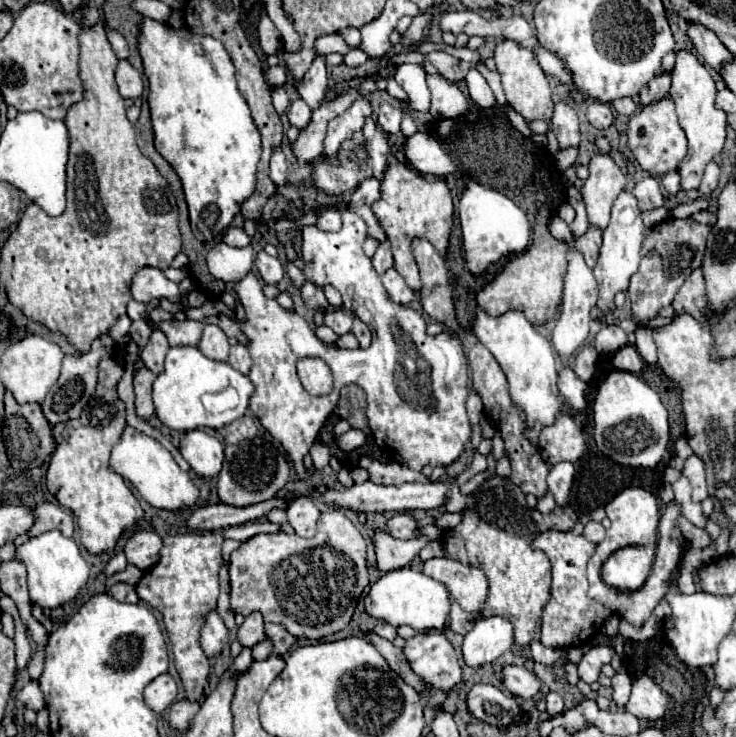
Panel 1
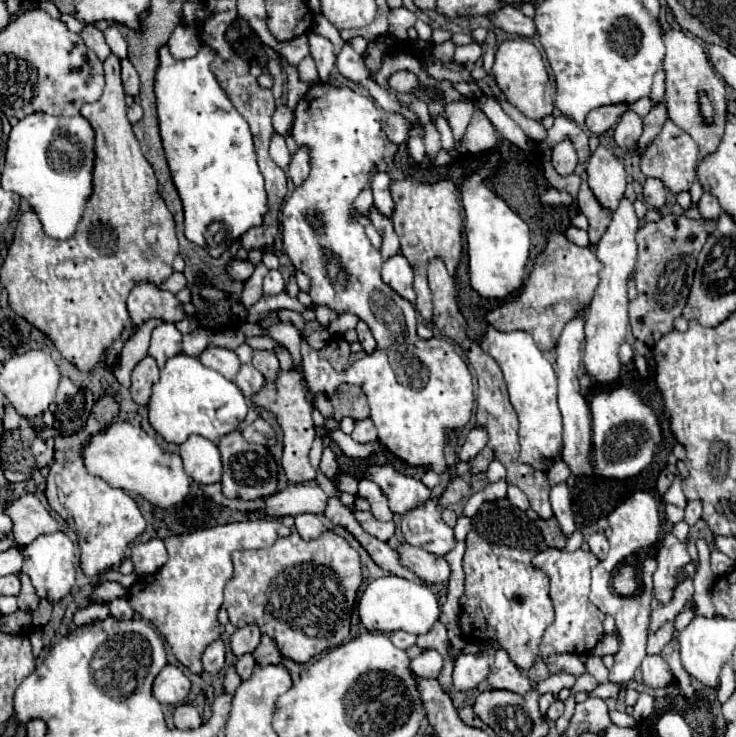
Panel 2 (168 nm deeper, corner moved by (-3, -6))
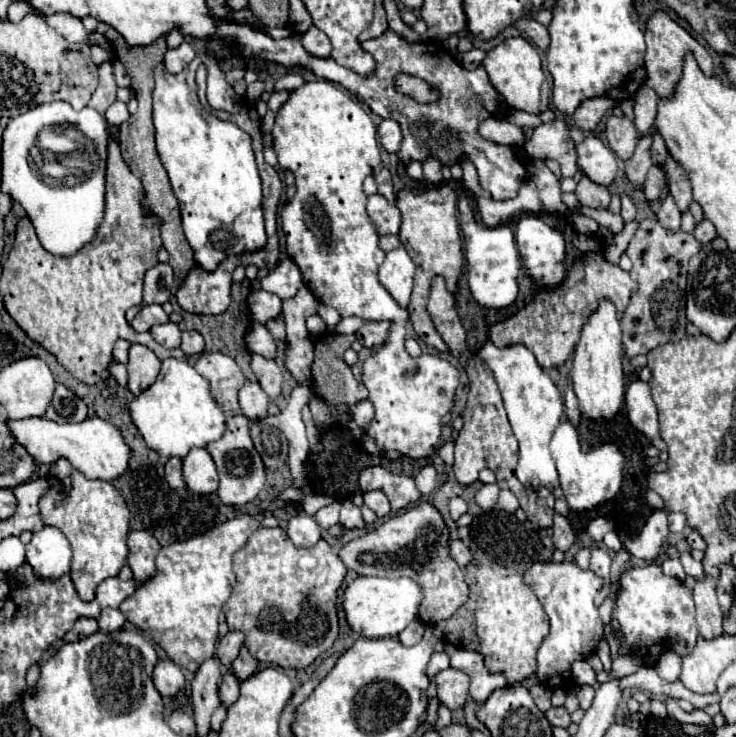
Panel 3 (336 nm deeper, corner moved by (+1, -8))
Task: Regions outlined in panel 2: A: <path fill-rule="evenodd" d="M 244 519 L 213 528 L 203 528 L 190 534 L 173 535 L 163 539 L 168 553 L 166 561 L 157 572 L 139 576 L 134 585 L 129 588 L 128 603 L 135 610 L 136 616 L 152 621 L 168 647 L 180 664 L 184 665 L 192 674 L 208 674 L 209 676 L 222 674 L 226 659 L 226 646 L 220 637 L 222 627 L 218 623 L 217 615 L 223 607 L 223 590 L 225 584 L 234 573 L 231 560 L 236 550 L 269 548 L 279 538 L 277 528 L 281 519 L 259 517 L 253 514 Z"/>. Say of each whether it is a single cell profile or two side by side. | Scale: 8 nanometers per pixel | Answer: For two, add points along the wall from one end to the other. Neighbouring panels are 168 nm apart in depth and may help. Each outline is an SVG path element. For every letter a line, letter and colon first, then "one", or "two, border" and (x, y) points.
A: two, border (219, 637), (214, 639), (201, 654), (200, 663), (204, 673)

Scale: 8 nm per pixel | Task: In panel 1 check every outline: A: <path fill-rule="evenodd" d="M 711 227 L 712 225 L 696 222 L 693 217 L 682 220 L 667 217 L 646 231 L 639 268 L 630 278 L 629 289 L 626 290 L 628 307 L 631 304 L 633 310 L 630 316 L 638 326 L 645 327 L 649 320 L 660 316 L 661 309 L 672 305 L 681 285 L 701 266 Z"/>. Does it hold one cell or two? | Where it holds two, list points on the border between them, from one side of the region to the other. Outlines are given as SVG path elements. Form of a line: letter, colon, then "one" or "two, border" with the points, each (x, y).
A: one

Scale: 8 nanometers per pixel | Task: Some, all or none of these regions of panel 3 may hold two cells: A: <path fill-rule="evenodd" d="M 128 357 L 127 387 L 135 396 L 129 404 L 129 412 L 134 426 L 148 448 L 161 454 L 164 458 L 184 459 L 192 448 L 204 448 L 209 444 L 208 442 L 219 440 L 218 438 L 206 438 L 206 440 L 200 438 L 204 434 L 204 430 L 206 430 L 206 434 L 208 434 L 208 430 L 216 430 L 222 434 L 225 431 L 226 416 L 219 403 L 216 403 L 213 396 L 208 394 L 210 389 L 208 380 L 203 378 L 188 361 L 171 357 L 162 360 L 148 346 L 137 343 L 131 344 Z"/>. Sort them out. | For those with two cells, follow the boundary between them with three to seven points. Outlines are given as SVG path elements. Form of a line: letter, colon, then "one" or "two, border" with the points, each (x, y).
A: two, border (163, 360), (155, 379), (135, 396)

